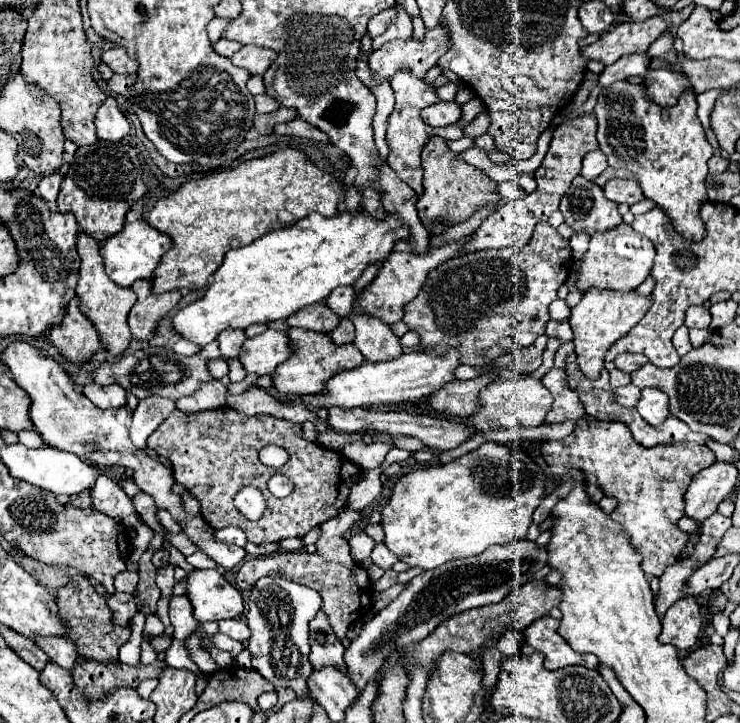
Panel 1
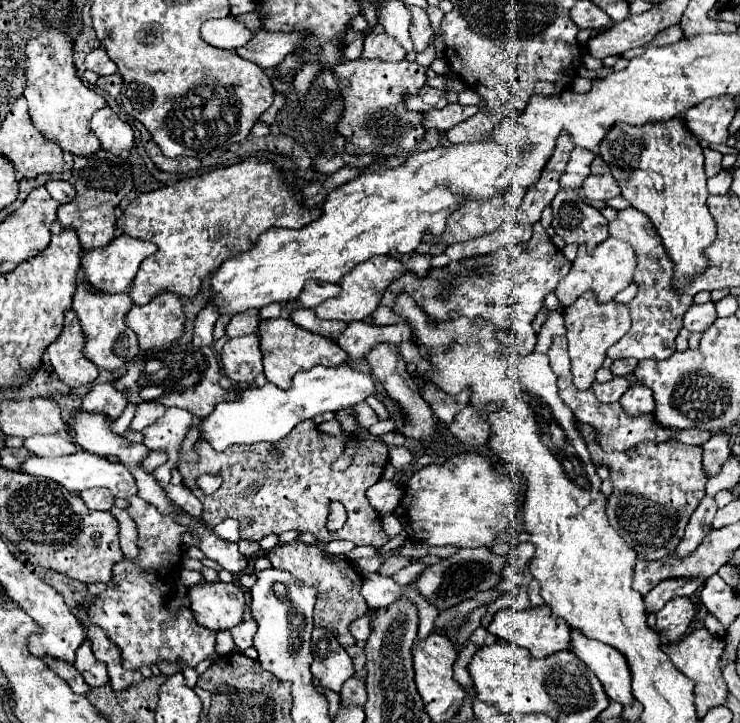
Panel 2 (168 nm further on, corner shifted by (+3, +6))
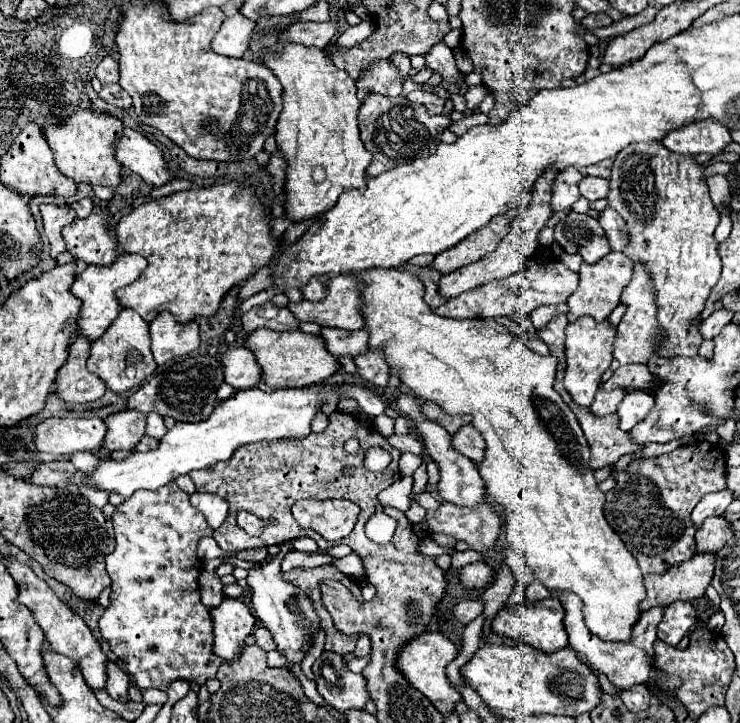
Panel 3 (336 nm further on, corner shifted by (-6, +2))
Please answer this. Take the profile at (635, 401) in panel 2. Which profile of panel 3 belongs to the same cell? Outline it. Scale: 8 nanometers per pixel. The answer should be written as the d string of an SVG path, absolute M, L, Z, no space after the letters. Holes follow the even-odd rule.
M645 389L627 391L627 395L623 397L623 401L617 407L617 415L621 419L619 427L625 431L633 429L633 425L637 425L637 421L643 421L649 415L653 405L655 405L655 399L649 391L645 391Z

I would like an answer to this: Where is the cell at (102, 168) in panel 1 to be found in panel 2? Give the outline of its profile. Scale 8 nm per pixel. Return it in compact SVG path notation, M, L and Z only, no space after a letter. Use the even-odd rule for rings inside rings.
M100 149L92 157L74 157L74 189L76 201L58 207L58 223L62 227L70 227L76 231L82 249L100 249L106 247L114 239L116 217L114 209L120 199L132 189L132 173L130 163L124 157L112 157L112 153Z

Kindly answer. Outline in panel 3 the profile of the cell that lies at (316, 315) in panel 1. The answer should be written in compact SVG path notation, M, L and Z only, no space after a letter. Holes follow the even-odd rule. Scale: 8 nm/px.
M321 329L321 337L325 339L329 351L337 357L341 355L359 355L365 353L369 347L369 331L359 329L359 331L343 331L343 329Z

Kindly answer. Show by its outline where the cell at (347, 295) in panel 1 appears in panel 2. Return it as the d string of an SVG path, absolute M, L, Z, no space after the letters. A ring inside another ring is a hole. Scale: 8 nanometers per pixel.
M308 281L308 285L304 285L302 293L300 293L300 303L302 307L316 307L322 301L336 297L336 291L340 291L340 287L336 283L326 283L326 281Z

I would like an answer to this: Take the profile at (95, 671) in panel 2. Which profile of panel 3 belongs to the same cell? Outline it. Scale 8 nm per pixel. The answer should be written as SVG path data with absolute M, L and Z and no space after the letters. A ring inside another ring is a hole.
M109 661L107 663L107 685L105 685L105 689L107 689L107 693L113 697L113 699L117 699L117 701L129 701L127 699L127 687L129 687L129 677L127 677L127 673L117 665L117 663L113 663L113 661Z

